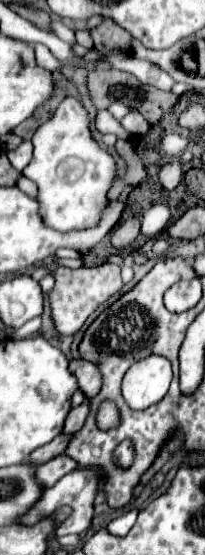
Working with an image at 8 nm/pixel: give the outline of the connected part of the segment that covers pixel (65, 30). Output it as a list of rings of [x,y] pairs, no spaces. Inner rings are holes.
[[[58,18],[52,20],[52,30],[54,30],[62,40],[66,40],[66,42],[70,42],[70,44],[76,44],[76,36],[74,36],[74,32],[72,32],[64,22],[60,22]]]

